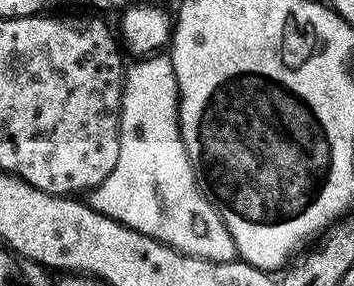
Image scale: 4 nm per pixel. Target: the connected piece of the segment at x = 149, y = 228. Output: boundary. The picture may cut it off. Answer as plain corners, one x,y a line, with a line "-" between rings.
147,55
126,66
123,78
123,105
119,108
117,167
113,167
113,171
103,180
102,185
90,190
89,204
98,213
104,213
114,221
120,221
122,225
149,235
155,241
165,243
177,251
188,253
190,257
200,257
206,261
236,260
233,239
211,205
210,196
201,188
200,178
195,176
195,168
192,167
183,146
179,130
177,79
170,60
166,56
159,56
163,55

